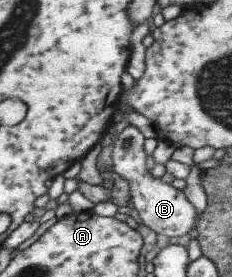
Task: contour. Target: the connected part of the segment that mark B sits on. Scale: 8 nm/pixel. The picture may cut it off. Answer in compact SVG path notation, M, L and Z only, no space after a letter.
M128 125L118 133L115 133L112 140L112 169L116 174L125 178L129 184L129 197L133 207L137 210L141 222L155 232L164 234L168 238L172 236L184 236L195 226L194 220L197 212L194 206L184 197L179 189L160 181L158 177L152 177L144 168L144 138L140 131L133 125Z

